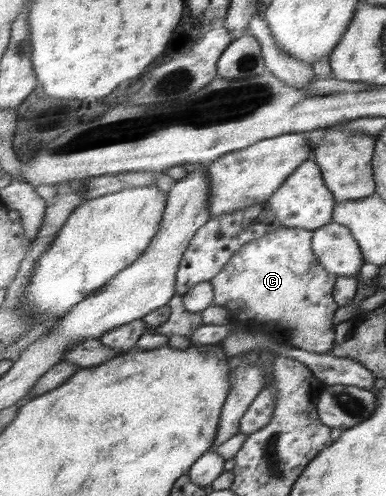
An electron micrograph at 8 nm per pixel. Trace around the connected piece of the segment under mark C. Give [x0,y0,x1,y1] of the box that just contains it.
[212,227,340,353]

